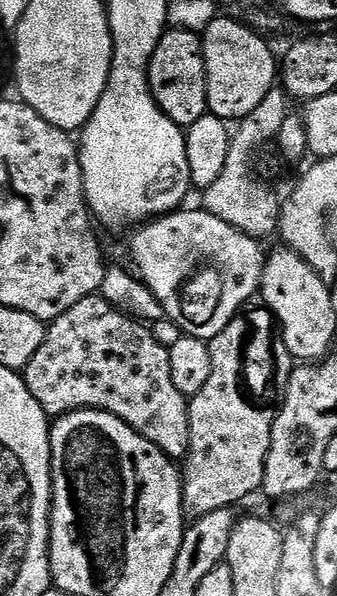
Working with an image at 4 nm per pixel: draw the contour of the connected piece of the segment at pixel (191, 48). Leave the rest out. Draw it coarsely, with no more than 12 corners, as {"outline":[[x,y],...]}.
{"outline":[[165,30],[148,66],[162,113],[209,114],[201,36]]}

